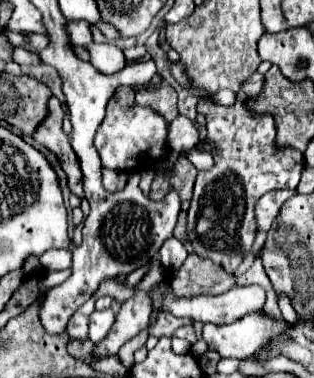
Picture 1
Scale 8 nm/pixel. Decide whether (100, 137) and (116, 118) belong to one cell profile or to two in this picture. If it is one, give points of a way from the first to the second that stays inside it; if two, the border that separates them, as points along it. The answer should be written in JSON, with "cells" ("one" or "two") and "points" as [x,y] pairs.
{"cells":"one","points":[[111,132]]}

